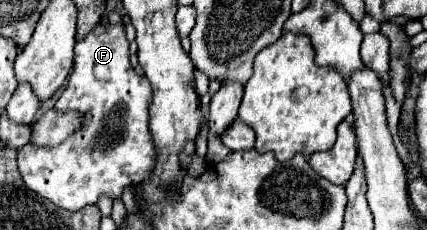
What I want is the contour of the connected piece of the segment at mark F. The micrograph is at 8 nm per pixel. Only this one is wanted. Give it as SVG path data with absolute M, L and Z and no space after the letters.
M98 24L84 40L76 42L74 68L68 78L66 88L56 100L56 110L92 110L92 120L88 128L78 130L66 142L56 148L44 150L26 144L18 150L18 168L26 182L26 186L40 194L42 198L54 202L56 206L76 212L88 204L96 204L100 194L108 194L110 198L120 198L124 186L140 184L148 178L154 160L154 146L148 130L148 104L150 104L152 88L146 76L138 76L128 60L128 40L122 24Z

